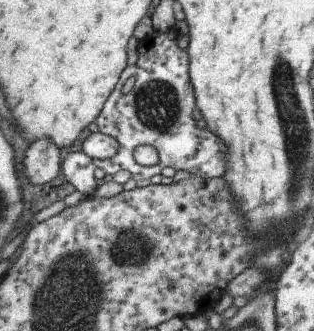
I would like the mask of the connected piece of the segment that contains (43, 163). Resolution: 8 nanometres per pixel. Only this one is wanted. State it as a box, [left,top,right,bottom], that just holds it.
[23,139,60,185]

